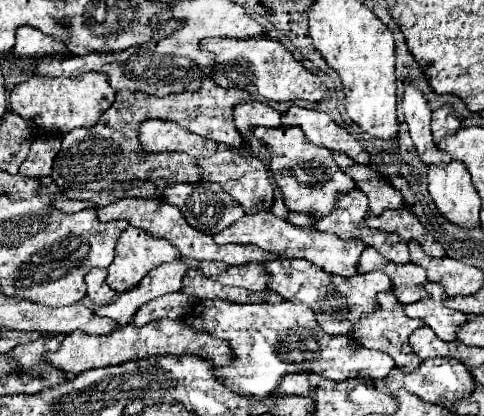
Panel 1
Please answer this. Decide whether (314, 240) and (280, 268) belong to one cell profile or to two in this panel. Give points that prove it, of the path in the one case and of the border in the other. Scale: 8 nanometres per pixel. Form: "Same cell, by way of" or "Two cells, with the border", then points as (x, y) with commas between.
Two cells, with the border (279, 258), (302, 258), (317, 265), (320, 269), (325, 269), (328, 273), (343, 275), (344, 277), (355, 277), (359, 274)

